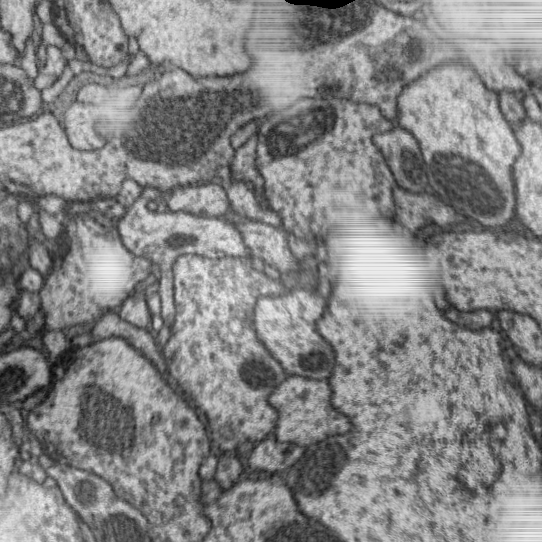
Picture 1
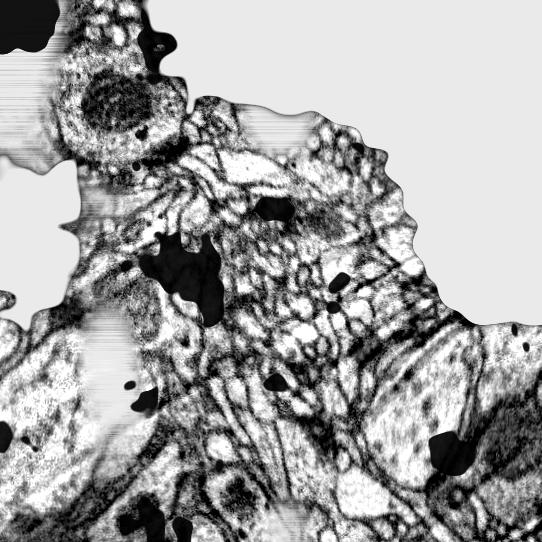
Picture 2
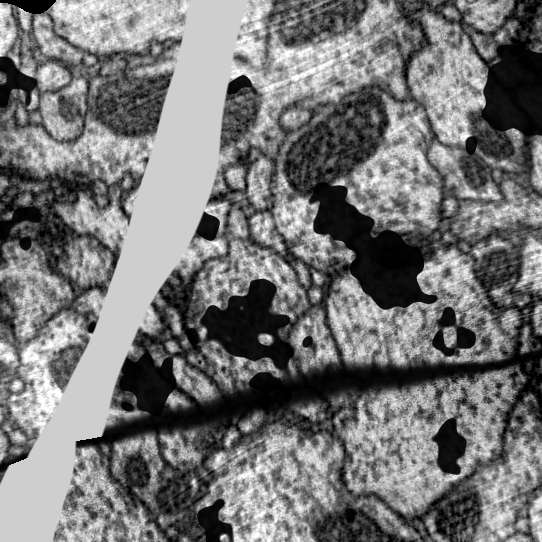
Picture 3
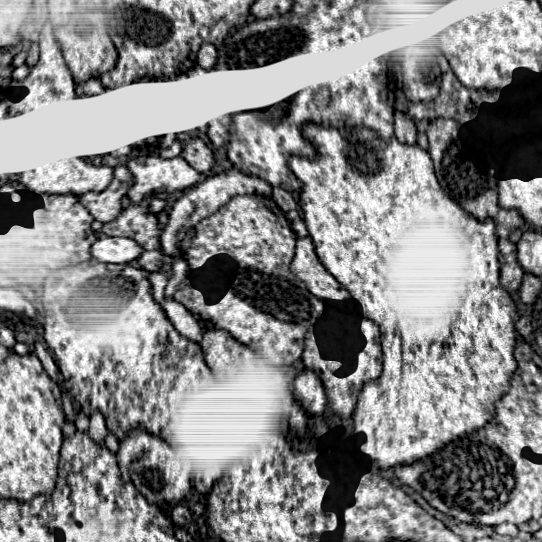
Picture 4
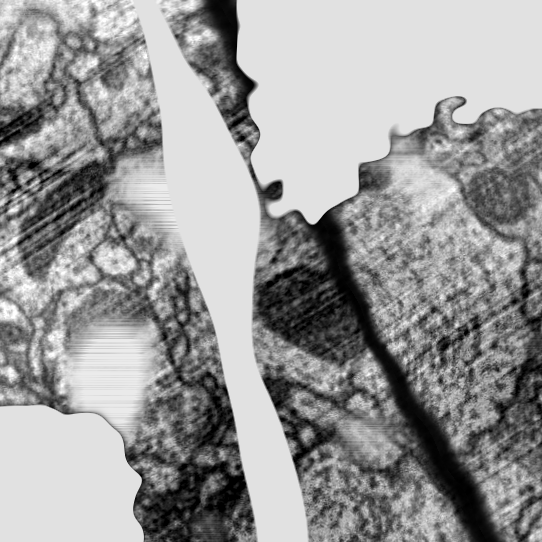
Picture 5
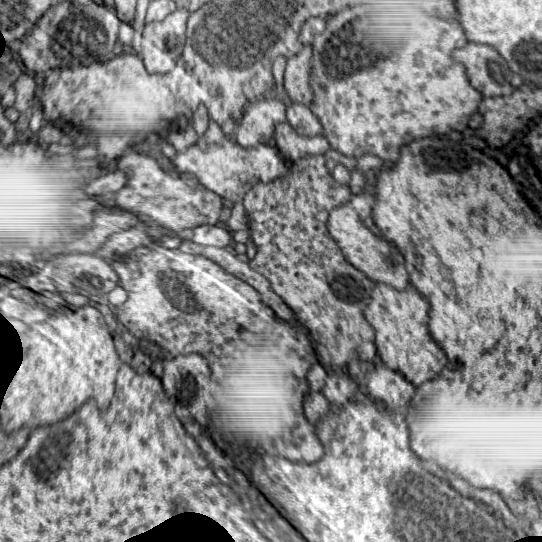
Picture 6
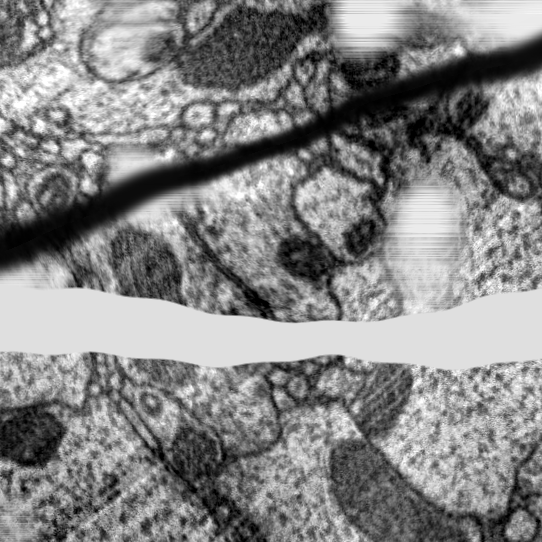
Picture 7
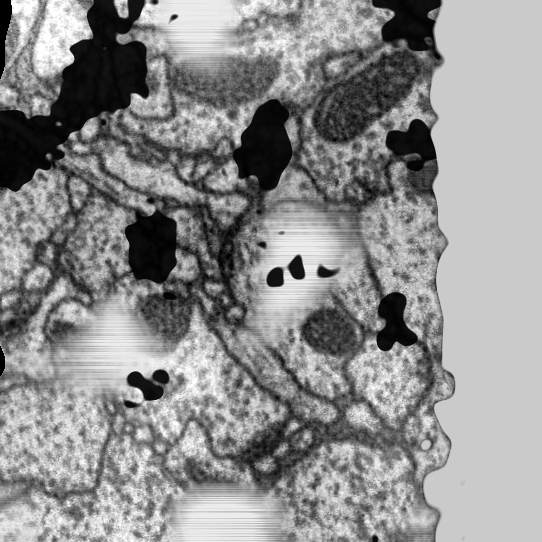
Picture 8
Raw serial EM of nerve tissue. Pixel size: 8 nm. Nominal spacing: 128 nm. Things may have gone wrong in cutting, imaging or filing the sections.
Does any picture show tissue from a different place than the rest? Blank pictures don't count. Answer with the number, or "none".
2

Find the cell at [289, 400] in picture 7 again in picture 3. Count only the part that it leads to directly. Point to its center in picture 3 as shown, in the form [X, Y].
[233, 437]

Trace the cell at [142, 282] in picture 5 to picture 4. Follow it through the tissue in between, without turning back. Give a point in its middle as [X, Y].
[151, 259]

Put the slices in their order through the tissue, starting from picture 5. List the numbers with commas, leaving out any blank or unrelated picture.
5, 4, 8, 3, 6, 1, 7

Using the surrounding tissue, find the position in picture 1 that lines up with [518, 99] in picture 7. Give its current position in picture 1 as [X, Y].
[465, 264]

